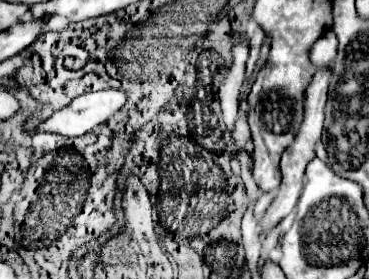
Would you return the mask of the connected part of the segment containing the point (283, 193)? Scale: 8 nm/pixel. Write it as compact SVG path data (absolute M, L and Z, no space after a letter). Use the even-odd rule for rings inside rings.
M317 69L309 89L307 89L307 99L305 99L305 121L293 141L293 145L289 149L285 149L283 157L281 157L281 173L283 173L283 181L281 187L277 189L277 197L271 203L271 207L267 209L267 213L263 215L263 219L259 221L261 227L261 235L265 235L271 227L275 227L281 219L285 219L293 207L299 201L299 195L303 191L303 177L305 177L305 167L309 161L315 159L315 143L321 137L323 131L323 109L325 109L325 101L327 101L327 85L329 85L329 69Z

